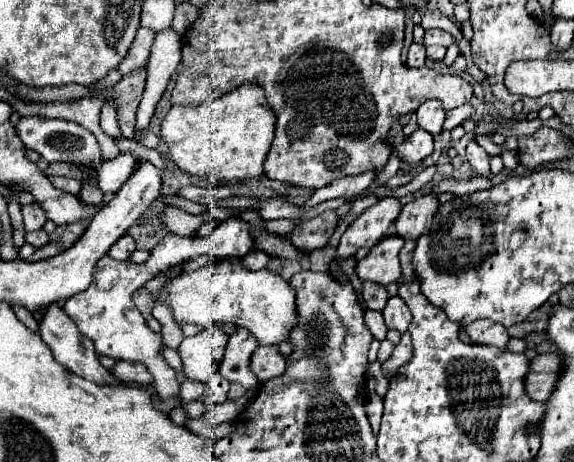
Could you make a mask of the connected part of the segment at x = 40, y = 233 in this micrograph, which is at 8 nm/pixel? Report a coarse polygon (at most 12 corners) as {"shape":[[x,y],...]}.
{"shape":[[43,229],[28,232],[25,240],[35,248],[49,242]]}

